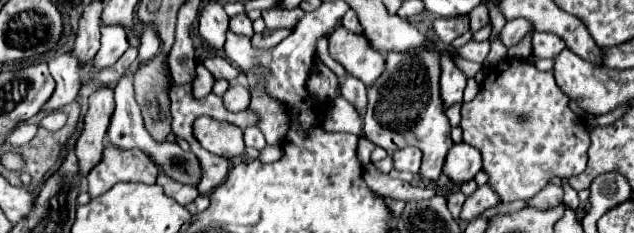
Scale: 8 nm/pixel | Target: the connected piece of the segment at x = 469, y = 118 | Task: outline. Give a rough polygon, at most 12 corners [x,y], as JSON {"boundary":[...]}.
{"boundary":[[505,58],[463,102],[501,202],[585,170],[553,72]]}

